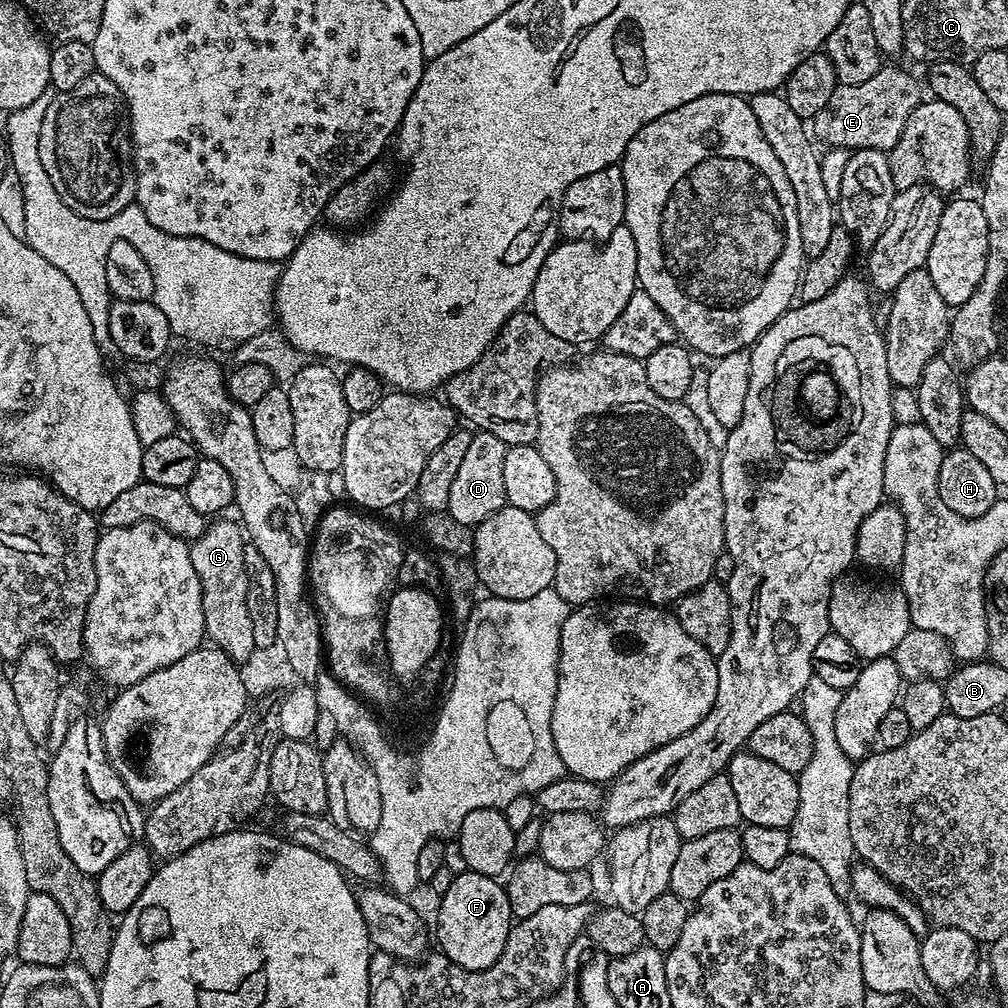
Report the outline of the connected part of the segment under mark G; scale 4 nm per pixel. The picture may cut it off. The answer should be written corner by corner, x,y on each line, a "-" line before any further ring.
228,518
213,519
202,535
191,541
190,562
194,562
194,574
198,574
198,582
202,586
205,637
231,660
241,662
250,658
257,648
250,610
246,610
246,536
235,519
224,519

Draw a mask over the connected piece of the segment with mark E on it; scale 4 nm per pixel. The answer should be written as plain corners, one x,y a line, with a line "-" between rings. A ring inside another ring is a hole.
882,66
878,74
866,78
866,82
837,86
834,94
830,94
830,102
826,102
811,121
811,131
817,141
825,140
825,145
834,148
873,148
889,153
898,138
902,138
910,114
922,103
920,88
922,92
921,81
919,84
910,73

